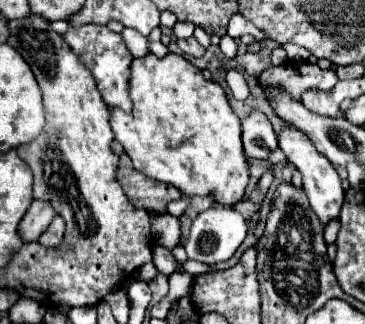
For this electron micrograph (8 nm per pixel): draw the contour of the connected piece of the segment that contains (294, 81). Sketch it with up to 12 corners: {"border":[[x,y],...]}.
{"border":[[314,63],[270,67],[258,79],[284,85],[292,97],[308,89],[328,91],[332,69]]}

